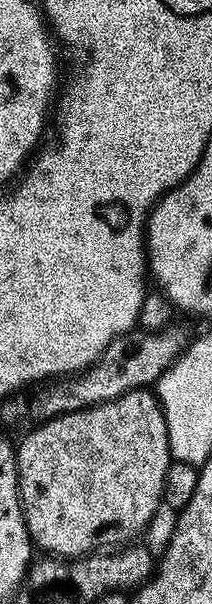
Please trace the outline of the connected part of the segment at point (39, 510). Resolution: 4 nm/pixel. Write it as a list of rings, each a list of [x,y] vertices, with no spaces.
[[[149,387],[133,388],[130,392],[120,394],[103,404],[91,404],[79,407],[73,412],[64,412],[41,421],[39,428],[34,428],[22,441],[17,441],[16,455],[18,458],[18,499],[22,501],[22,514],[30,529],[30,539],[35,545],[43,548],[43,553],[50,554],[53,548],[59,548],[62,554],[90,554],[98,544],[98,532],[105,528],[139,528],[145,529],[154,517],[155,510],[162,500],[164,474],[172,459],[170,454],[170,439],[168,426],[162,413],[162,405],[158,397]]]

